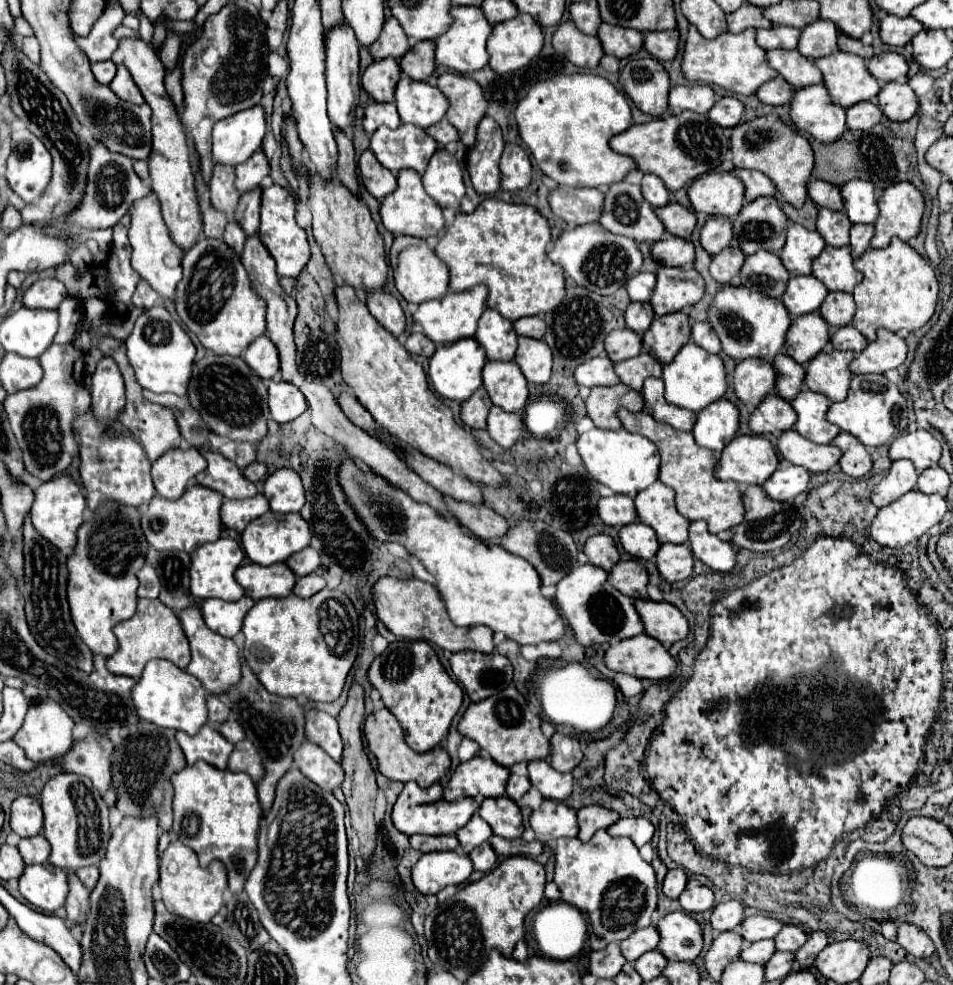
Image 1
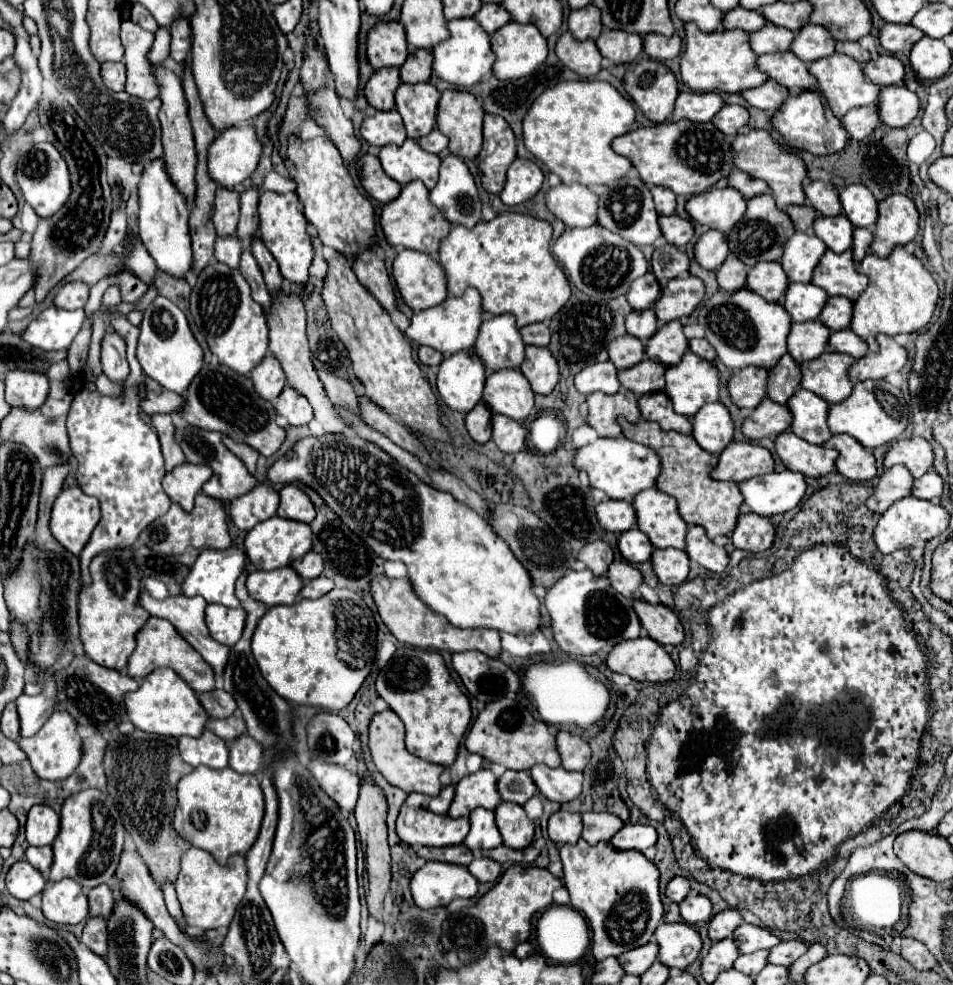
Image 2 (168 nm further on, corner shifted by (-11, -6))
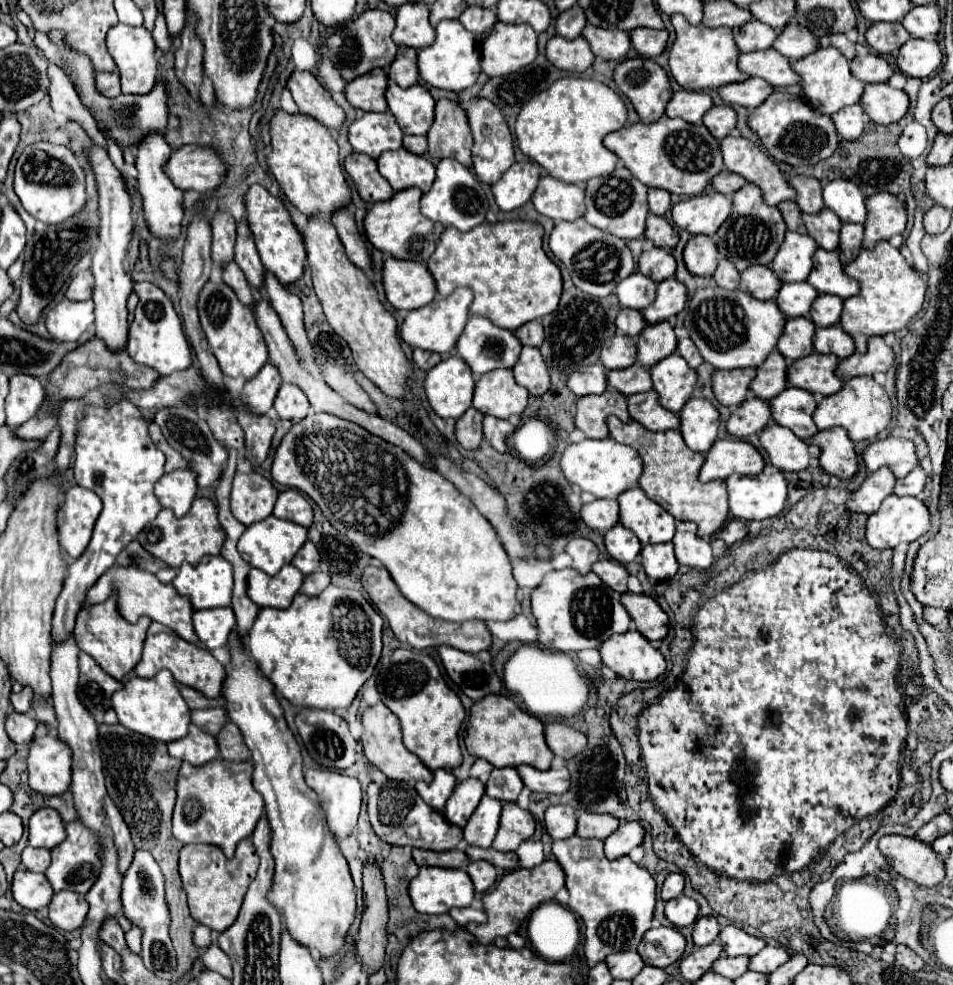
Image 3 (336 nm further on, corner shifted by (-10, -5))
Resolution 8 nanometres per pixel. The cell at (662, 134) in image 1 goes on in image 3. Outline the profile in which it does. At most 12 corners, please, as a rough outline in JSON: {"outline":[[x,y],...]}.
{"outline":[[662,115],[604,137],[644,185],[700,195],[724,169],[704,125]]}

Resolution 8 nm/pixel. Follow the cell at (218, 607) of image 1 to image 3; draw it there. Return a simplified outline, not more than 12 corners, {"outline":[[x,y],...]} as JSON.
{"outline":[[230,607],[194,613],[206,649],[228,645],[236,627]]}

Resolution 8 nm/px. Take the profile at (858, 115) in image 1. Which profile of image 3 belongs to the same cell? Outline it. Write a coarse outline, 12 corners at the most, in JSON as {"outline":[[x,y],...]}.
{"outline":[[850,105],[832,117],[838,133],[854,141],[864,131],[864,109]]}

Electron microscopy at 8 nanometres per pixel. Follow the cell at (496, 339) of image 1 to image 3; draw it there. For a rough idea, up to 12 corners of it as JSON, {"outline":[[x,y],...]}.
{"outline":[[472,315],[456,353],[474,375],[512,369],[514,331]]}

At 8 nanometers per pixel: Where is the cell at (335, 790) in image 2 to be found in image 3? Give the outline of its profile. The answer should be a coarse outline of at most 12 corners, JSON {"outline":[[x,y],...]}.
{"outline":[[306,769],[334,837],[352,835],[360,781],[340,771]]}

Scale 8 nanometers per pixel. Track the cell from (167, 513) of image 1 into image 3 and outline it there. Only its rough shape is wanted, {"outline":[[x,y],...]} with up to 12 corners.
{"outline":[[210,499],[186,517],[162,509],[136,539],[178,569],[220,555],[226,533]]}

